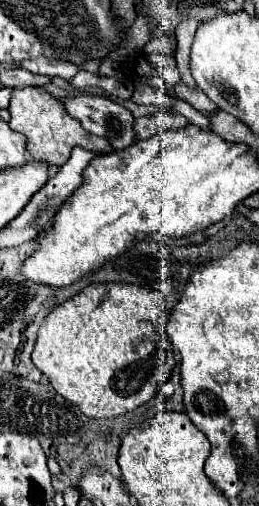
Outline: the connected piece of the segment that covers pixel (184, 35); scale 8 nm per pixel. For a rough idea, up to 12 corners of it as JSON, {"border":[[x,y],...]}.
{"border":[[196,19],[176,27],[176,61],[182,81],[196,87],[190,75],[190,45],[198,29]]}

